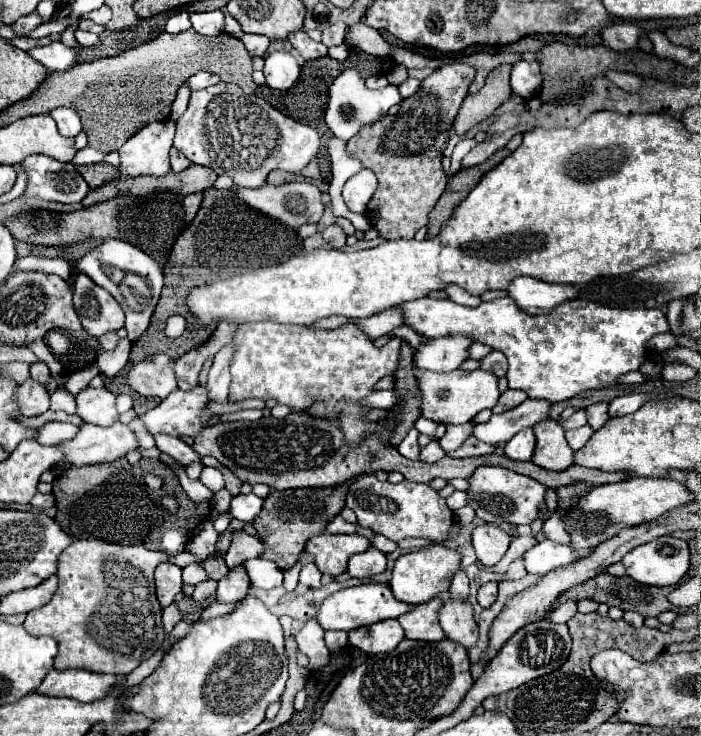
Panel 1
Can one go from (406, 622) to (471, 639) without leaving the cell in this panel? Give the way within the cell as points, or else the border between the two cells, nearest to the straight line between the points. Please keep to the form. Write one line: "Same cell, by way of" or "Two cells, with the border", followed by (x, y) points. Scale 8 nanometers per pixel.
Two cells, with the border (441, 596), (442, 599), (444, 599), (444, 603), (439, 614), (439, 622), (441, 628), (443, 629), (443, 632), (445, 633), (446, 639)

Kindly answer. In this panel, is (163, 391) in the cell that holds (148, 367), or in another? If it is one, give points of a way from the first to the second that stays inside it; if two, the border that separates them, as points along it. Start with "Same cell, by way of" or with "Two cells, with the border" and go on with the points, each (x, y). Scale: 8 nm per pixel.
Same cell, by way of (158, 390)

